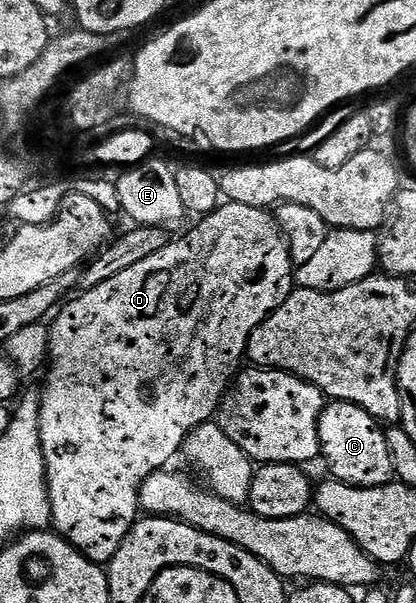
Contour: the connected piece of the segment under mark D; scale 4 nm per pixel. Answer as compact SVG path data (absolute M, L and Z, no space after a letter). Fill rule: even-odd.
M226 200L212 213L202 216L197 223L198 225L186 237L181 237L178 241L177 238L170 240L169 245L163 247L163 251L147 255L143 263L135 263L135 267L119 271L115 279L107 279L107 283L99 283L99 287L78 292L78 297L65 310L62 308L56 314L57 322L51 325L51 360L47 365L49 374L46 375L45 385L43 384L41 389L39 427L51 499L52 528L67 544L81 550L81 554L88 561L102 567L108 566L115 551L131 531L131 527L139 520L141 488L145 480L153 473L162 472L168 466L165 464L176 453L178 456L182 452L190 431L206 424L220 409L225 392L242 368L241 360L246 360L249 337L255 331L255 327L262 325L269 314L277 310L282 301L289 298L295 288L295 266L289 258L289 244L277 225L276 216L269 209L247 207L247 203Z

